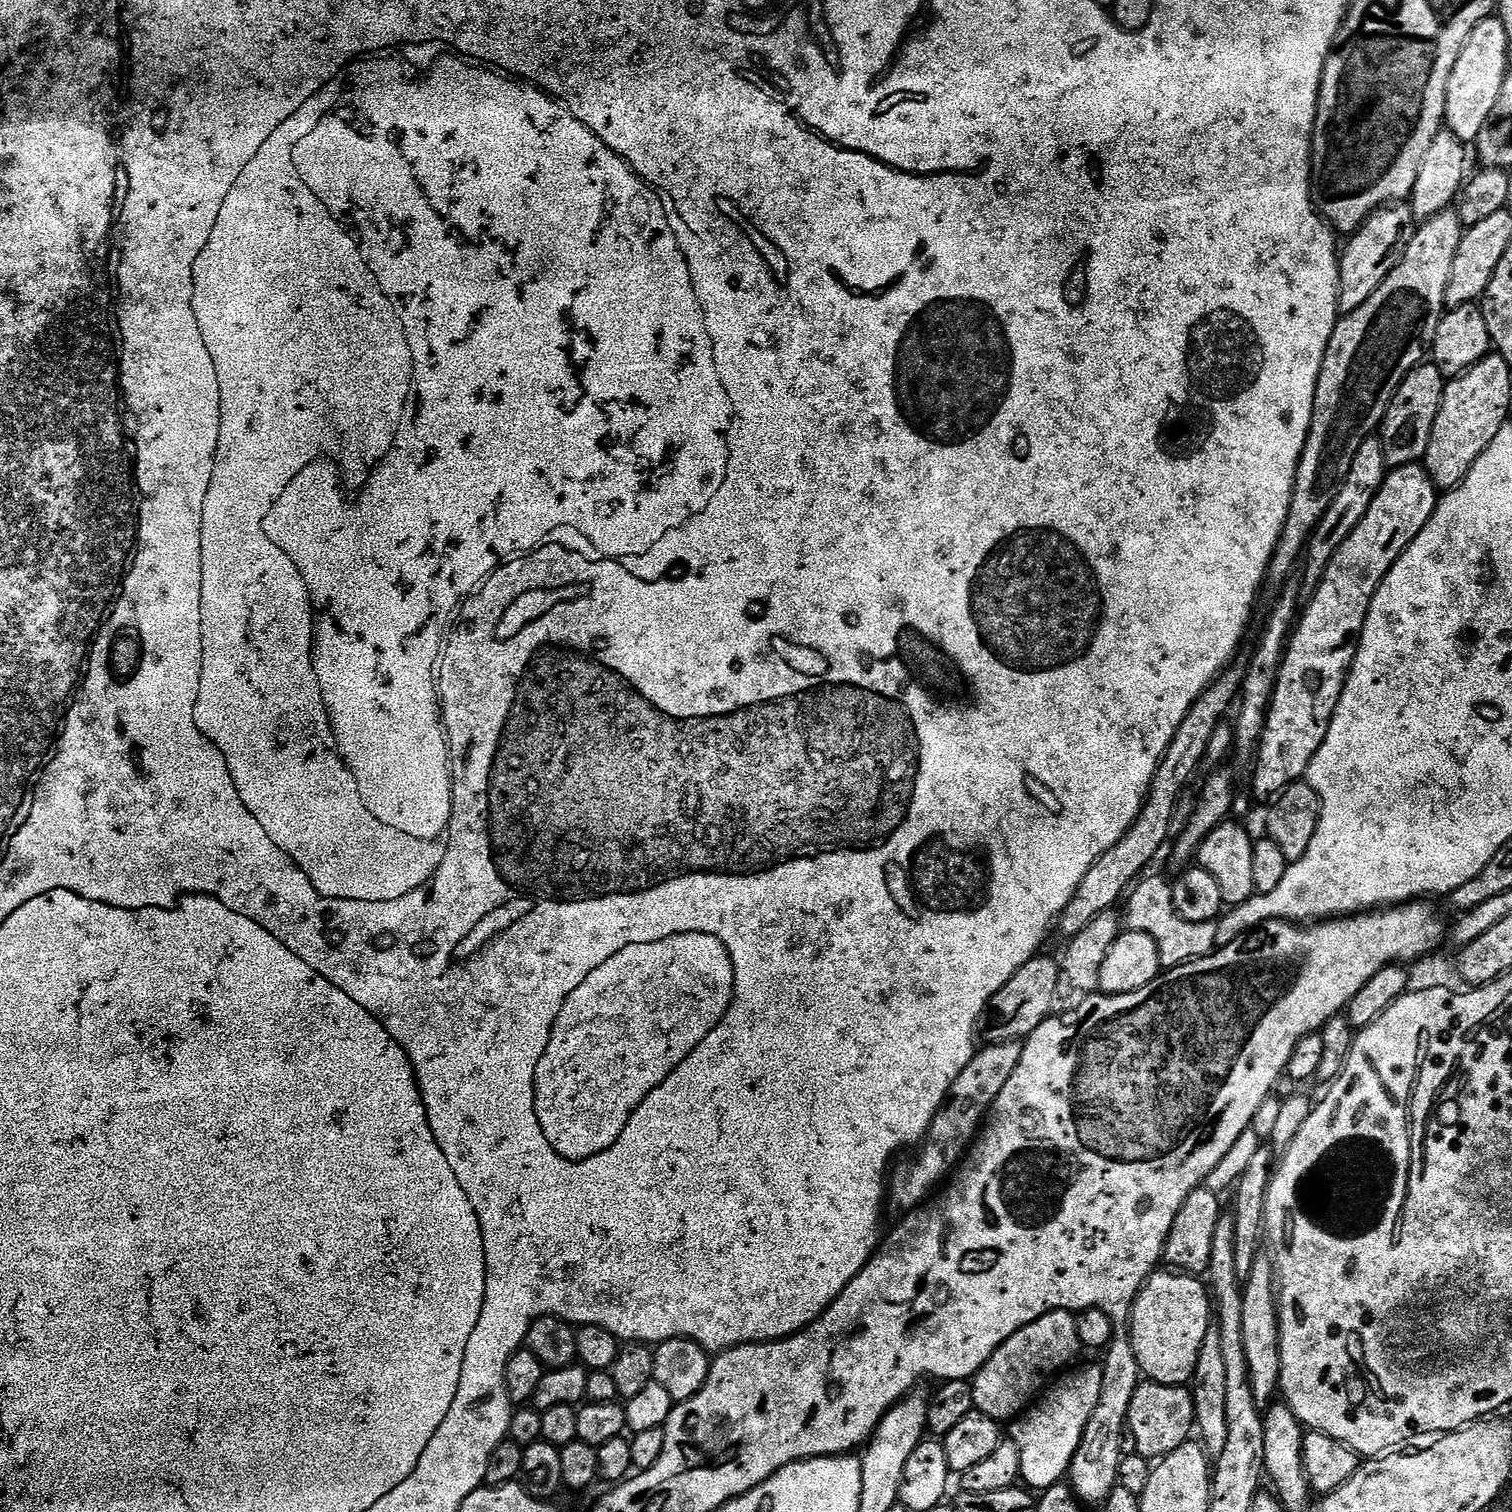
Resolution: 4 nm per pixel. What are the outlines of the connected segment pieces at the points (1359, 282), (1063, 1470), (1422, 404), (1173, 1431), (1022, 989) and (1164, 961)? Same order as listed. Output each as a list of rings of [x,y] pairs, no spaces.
[[[1401,202],[1380,208],[1369,216],[1368,221],[1347,237],[1348,245],[1340,252],[1340,310],[1347,314],[1358,310],[1378,286],[1402,262],[1412,241],[1414,217],[1407,203]]]
[[[1096,1363],[1075,1368],[1071,1369],[1072,1376],[1057,1379],[1031,1407],[1011,1421],[1010,1438],[1014,1446],[1018,1446],[1018,1455],[1022,1458],[1020,1480],[1029,1489],[1053,1488],[1069,1475],[1086,1422],[1090,1422],[1090,1414],[1094,1414],[1094,1406],[1100,1401],[1103,1367]]]
[[[1422,362],[1417,368],[1410,370],[1410,374],[1406,374],[1406,378],[1398,386],[1378,429],[1382,454],[1386,458],[1389,469],[1423,461],[1426,446],[1430,446],[1434,418],[1438,418],[1438,406],[1442,402],[1445,383],[1446,378],[1440,373],[1436,364]]]
[[[1142,1382],[1138,1390],[1134,1390],[1134,1398],[1130,1398],[1127,1428],[1132,1430],[1137,1443],[1136,1455],[1150,1462],[1159,1462],[1178,1446],[1189,1443],[1196,1427],[1194,1402],[1191,1391],[1187,1387],[1174,1384],[1153,1384]]]
[[[1037,954],[1020,967],[994,994],[994,998],[988,1004],[987,1015],[980,1016],[976,1023],[976,1031],[979,1039],[985,1045],[1001,1044],[1007,1040],[1023,1041],[1043,1020],[1053,1015],[1054,994],[1058,990],[1058,978],[1060,977],[1060,965],[1045,954]]]
[[[1145,875],[1133,885],[1124,909],[1124,922],[1129,931],[1149,934],[1158,946],[1159,960],[1163,969],[1176,968],[1186,961],[1197,960],[1216,948],[1215,921],[1210,923],[1186,922],[1177,913],[1173,902],[1172,885],[1160,876]]]

